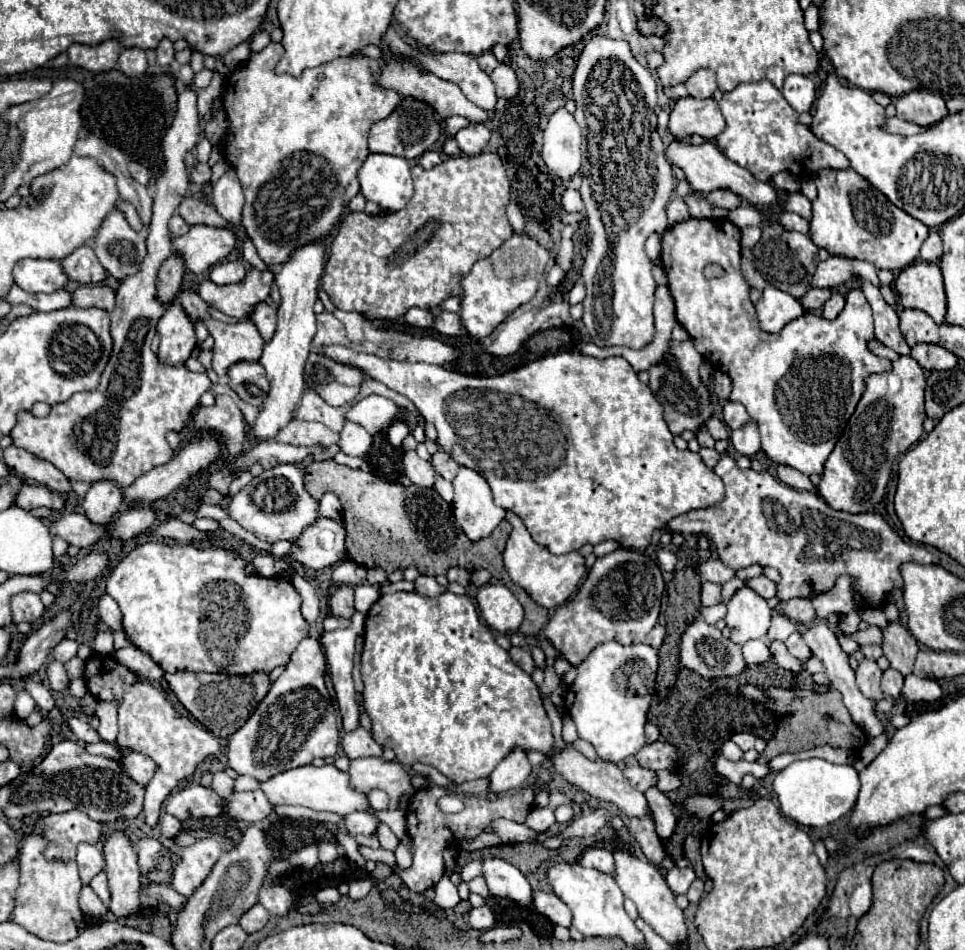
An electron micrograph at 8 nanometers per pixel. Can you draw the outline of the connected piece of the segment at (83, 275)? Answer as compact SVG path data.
M80 246L74 254L68 254L60 260L64 274L80 284L96 284L106 278L106 270L98 262L94 250L90 246Z

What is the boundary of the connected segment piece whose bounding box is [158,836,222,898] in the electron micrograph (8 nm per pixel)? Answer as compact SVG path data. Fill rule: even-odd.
M160 836L158 840L164 846L170 846L170 850L174 850L174 856L178 858L172 878L174 890L190 898L190 894L194 894L194 890L206 880L212 866L220 858L222 850L218 842L212 838L200 838L190 846L174 846L173 839Z

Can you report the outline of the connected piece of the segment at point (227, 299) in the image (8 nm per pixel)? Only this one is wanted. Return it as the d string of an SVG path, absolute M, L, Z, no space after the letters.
M246 270L246 278L230 286L214 286L214 282L204 280L198 286L198 294L206 304L218 308L220 312L234 318L248 318L258 302L266 302L272 290L272 270Z

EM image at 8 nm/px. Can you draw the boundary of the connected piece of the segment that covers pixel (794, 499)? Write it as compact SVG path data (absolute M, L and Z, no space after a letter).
M724 456L714 472L726 486L724 502L714 508L680 514L666 522L662 530L672 534L706 534L718 548L720 560L734 570L756 562L778 568L782 576L778 582L780 600L796 596L812 598L832 588L840 574L852 574L858 578L864 606L880 606L888 590L902 586L902 576L898 572L902 562L938 562L924 546L904 542L880 514L848 514L834 510L816 492L790 488L774 480L768 472L754 472L752 468L740 470L730 456Z

